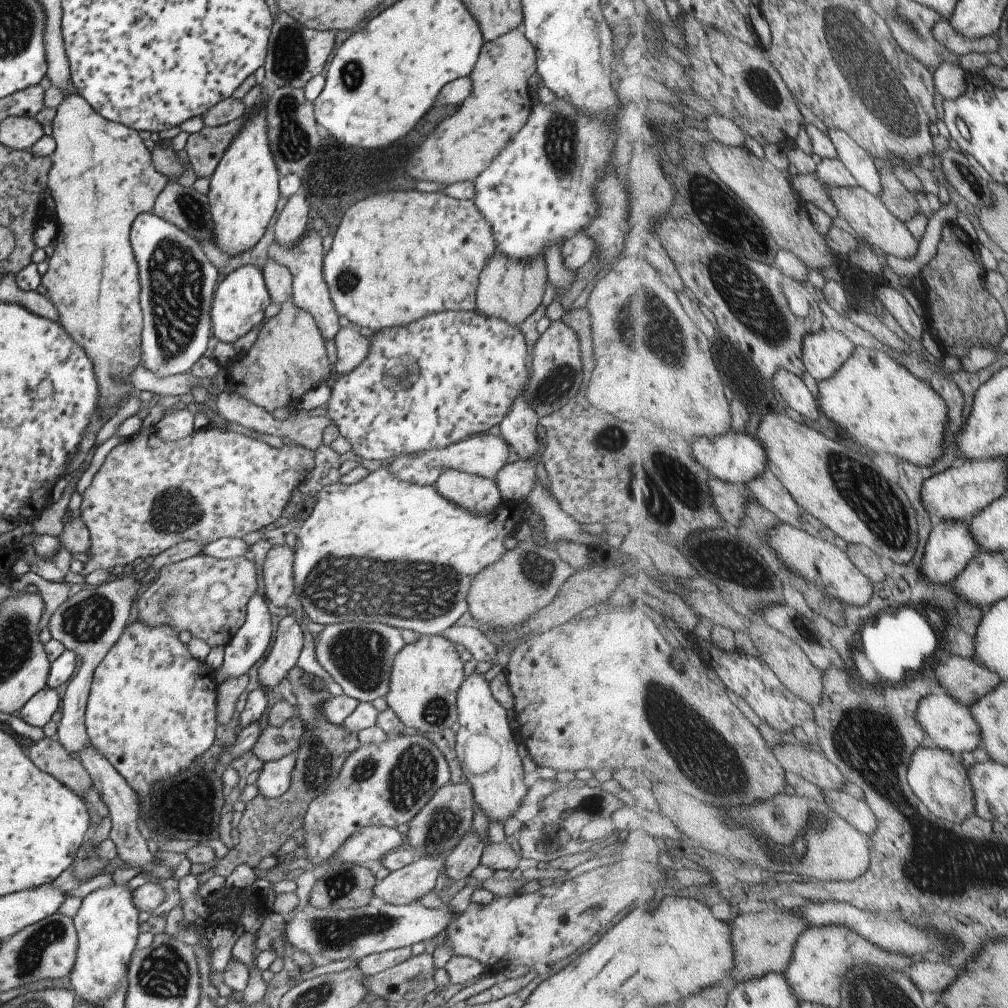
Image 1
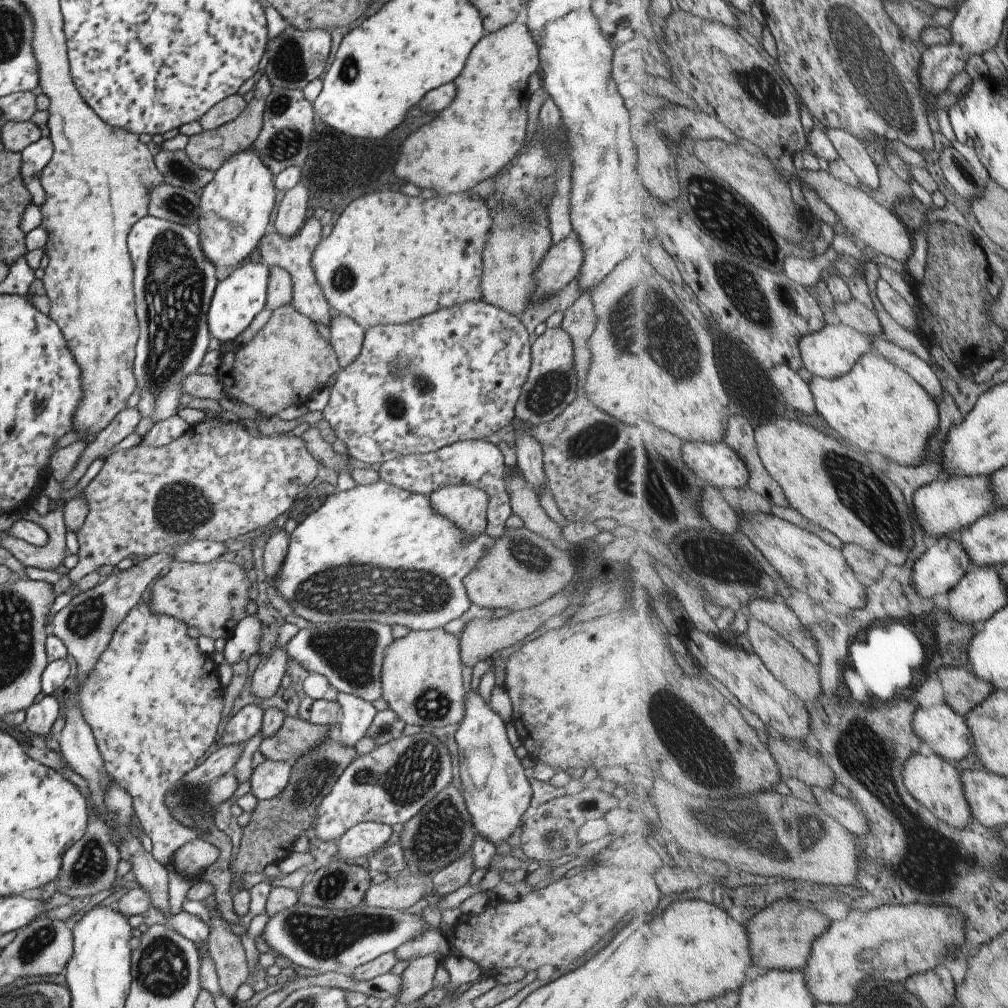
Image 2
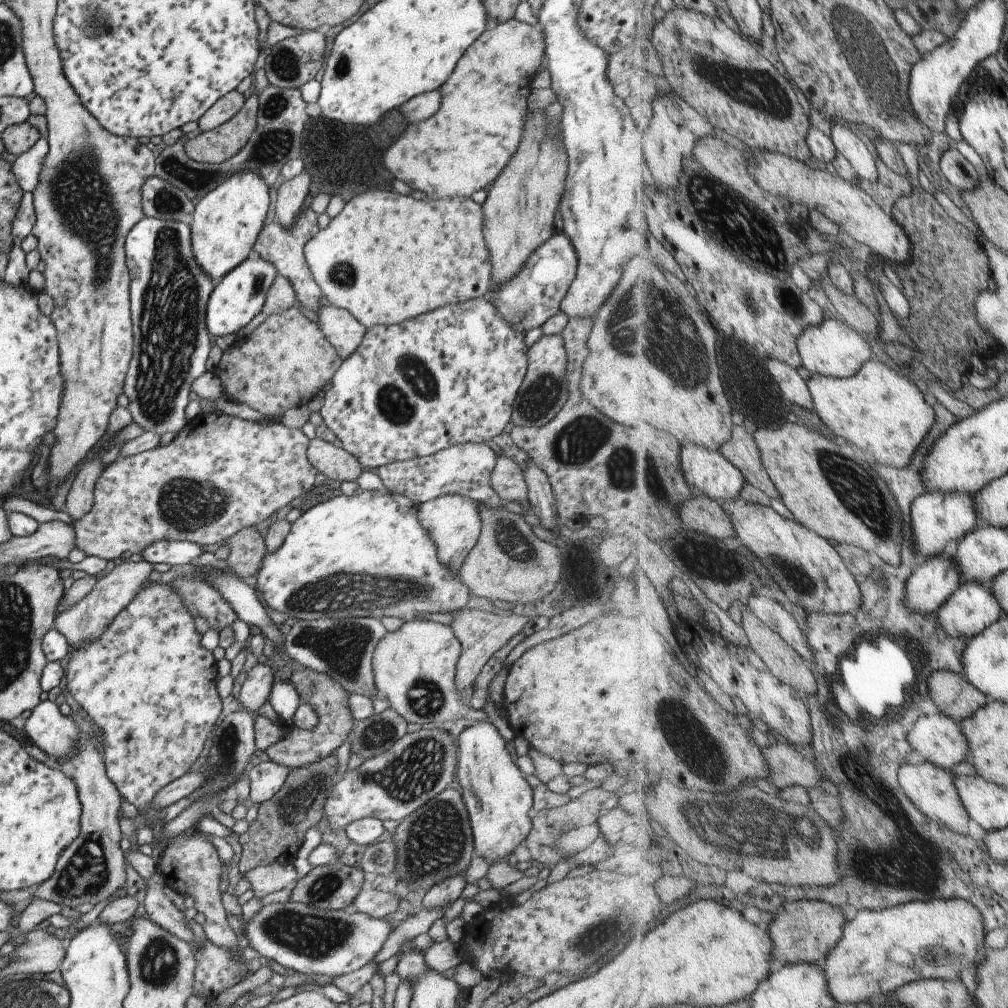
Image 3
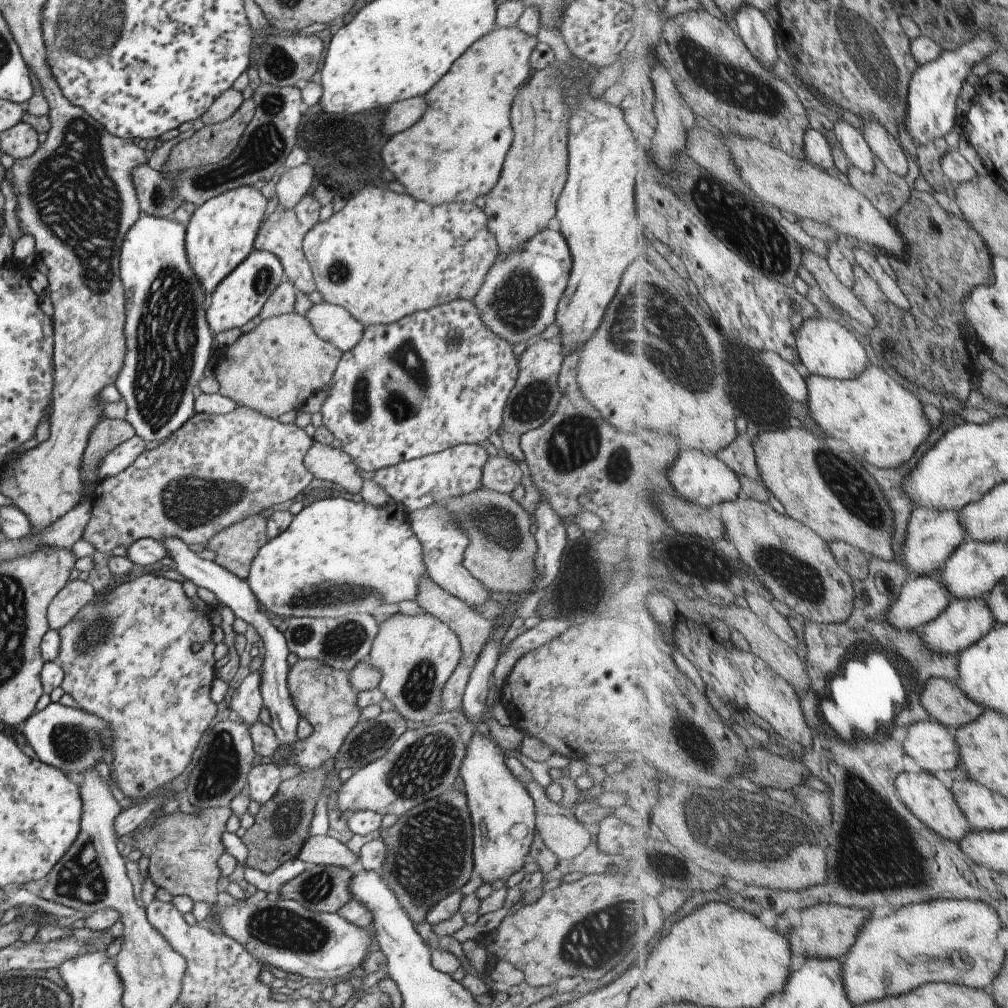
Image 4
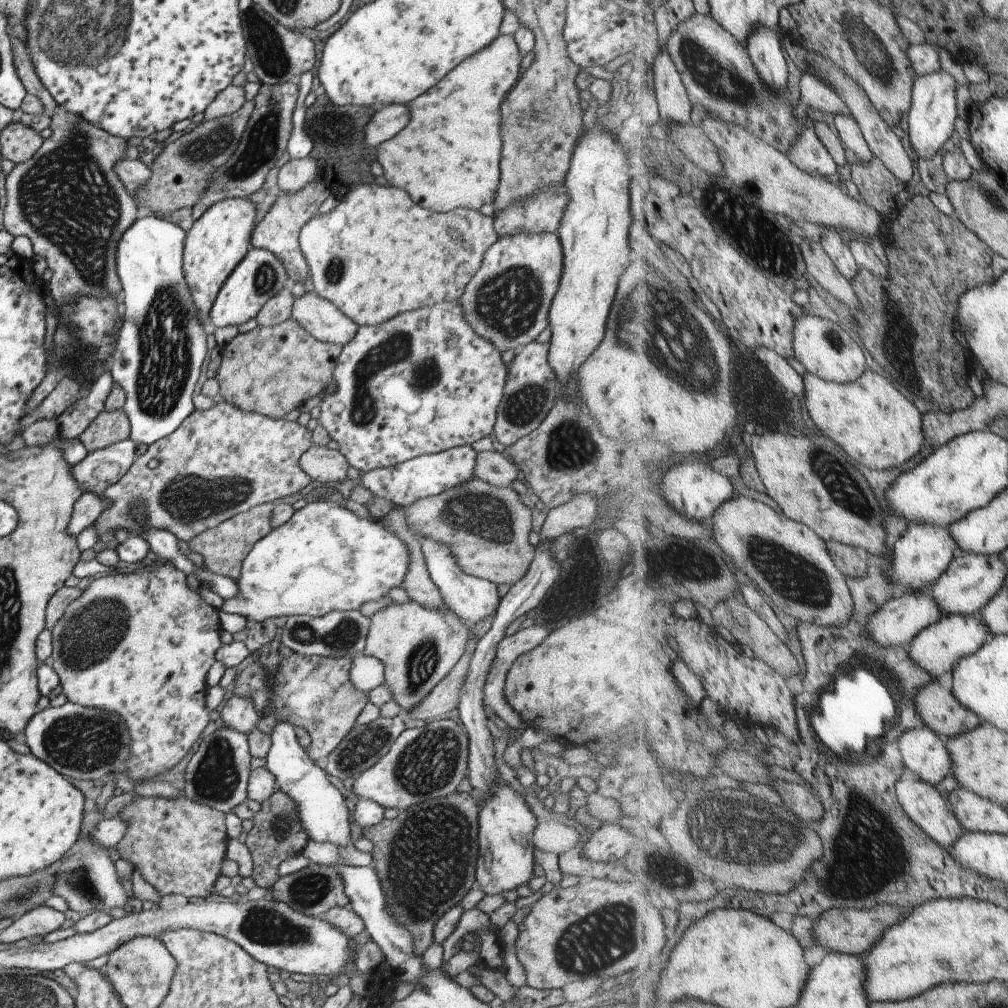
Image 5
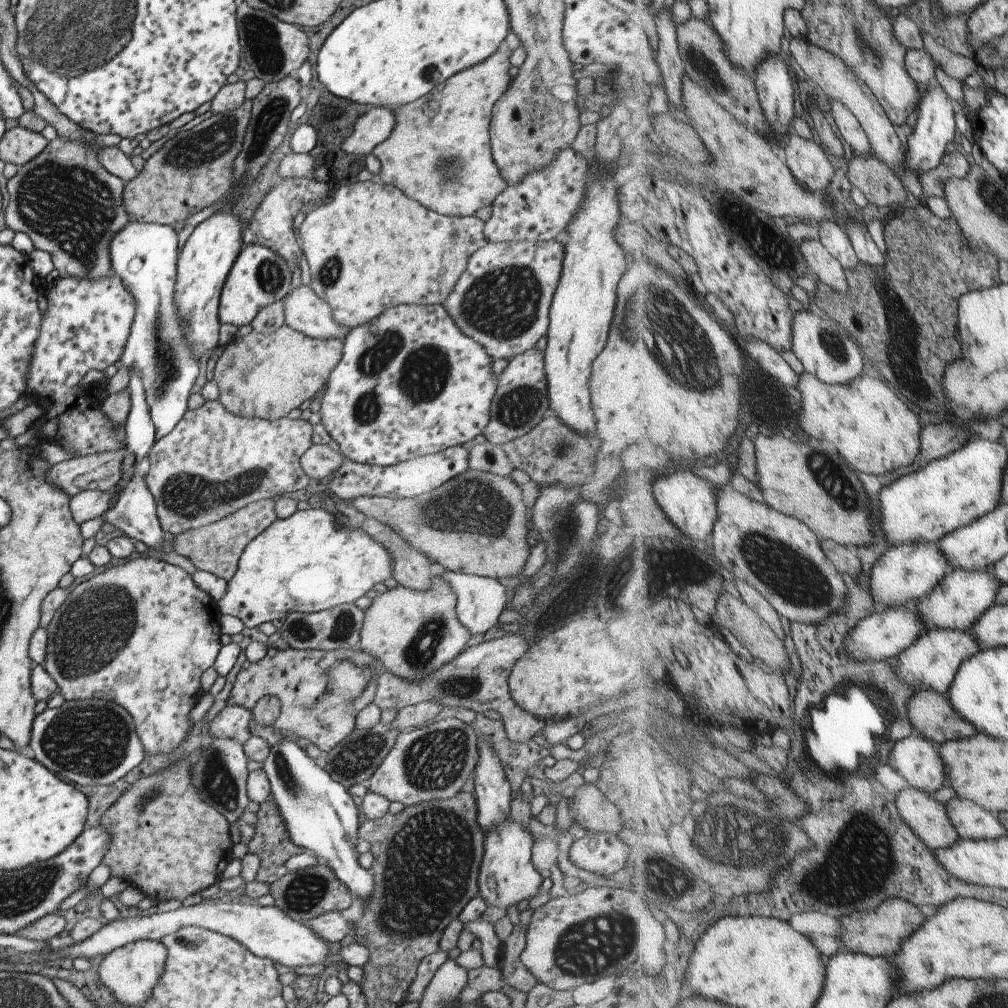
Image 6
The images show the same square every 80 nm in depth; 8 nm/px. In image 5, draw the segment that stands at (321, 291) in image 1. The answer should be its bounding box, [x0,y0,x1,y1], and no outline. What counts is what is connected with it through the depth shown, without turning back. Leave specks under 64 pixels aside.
[249,179,329,284]

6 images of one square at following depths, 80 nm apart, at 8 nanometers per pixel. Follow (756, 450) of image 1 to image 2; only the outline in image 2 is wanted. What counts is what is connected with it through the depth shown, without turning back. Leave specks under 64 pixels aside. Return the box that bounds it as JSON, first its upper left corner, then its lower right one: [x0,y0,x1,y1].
[683,441,750,490]

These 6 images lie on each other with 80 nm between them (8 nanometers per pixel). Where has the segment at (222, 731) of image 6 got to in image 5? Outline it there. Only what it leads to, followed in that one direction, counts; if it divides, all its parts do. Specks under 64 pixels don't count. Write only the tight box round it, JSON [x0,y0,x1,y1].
[218,695,259,736]

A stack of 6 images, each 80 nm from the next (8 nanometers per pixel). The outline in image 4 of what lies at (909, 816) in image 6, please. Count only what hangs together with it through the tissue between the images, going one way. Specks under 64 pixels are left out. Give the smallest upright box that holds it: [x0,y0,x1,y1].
[896,770,971,843]

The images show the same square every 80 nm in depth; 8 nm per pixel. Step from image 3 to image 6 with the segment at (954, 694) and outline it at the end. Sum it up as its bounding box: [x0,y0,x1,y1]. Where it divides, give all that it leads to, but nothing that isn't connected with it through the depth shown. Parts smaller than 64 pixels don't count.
[907,691,979,746]

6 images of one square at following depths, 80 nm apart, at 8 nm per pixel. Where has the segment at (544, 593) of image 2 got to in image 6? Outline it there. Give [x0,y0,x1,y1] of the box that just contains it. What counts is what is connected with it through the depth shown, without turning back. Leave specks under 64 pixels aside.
[351,467,529,581]

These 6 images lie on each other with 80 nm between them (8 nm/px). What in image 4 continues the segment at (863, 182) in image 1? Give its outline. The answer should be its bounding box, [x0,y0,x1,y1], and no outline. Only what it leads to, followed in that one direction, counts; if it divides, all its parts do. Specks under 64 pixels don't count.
[834,119,875,173]

